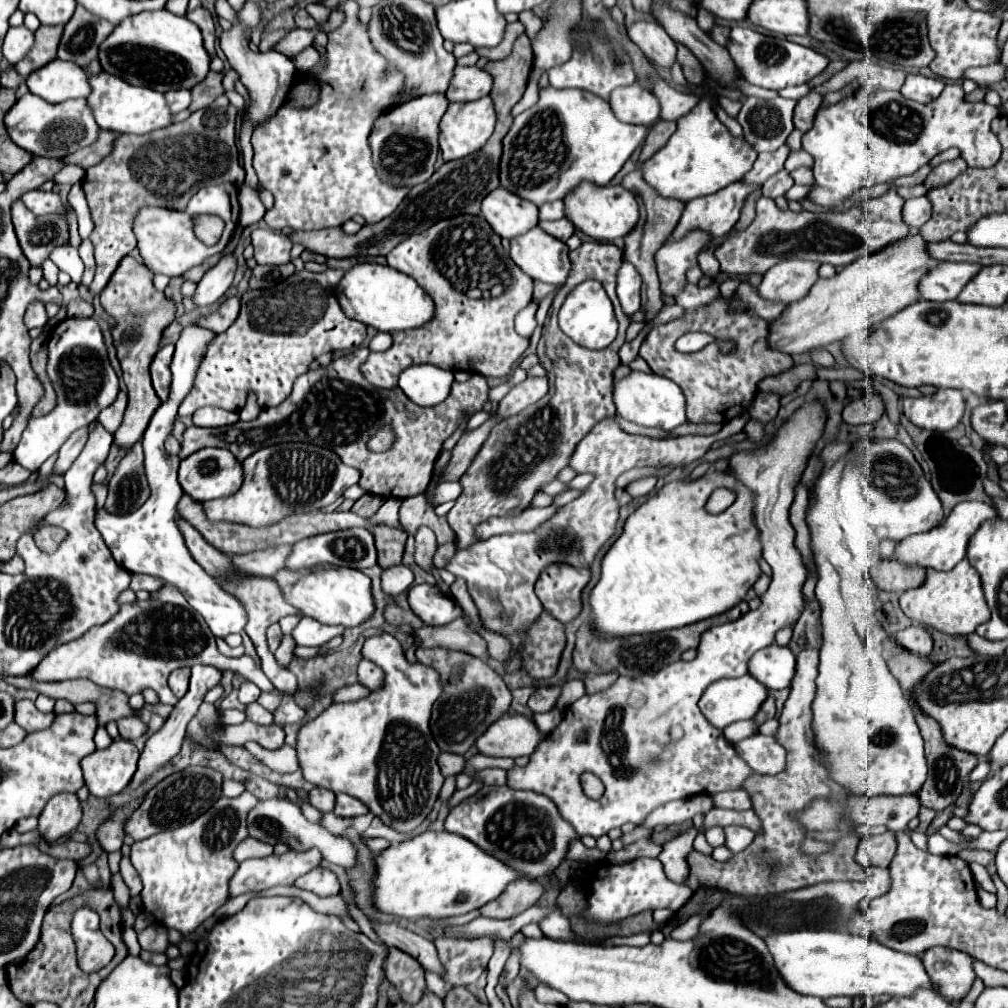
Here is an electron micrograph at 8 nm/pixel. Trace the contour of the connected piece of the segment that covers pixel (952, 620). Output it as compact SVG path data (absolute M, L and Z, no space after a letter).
M969 559L959 561L953 571L925 569L923 585L901 593L899 605L911 621L923 623L947 635L969 635L975 631L977 625L989 621L989 607L983 595L981 577L969 565Z

